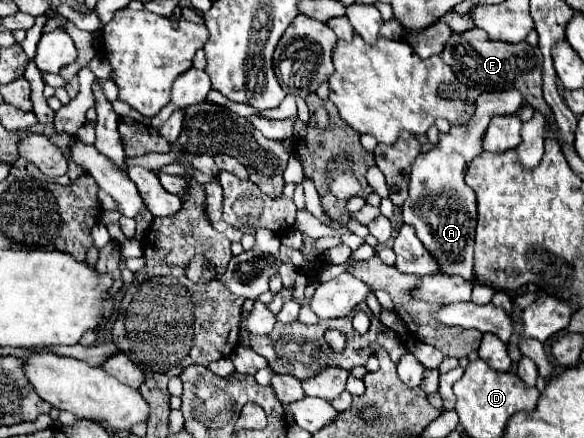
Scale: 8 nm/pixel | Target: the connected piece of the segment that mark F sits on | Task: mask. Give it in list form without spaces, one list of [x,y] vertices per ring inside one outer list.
[[[471,29],[471,31],[463,31],[463,33],[453,33],[451,39],[447,41],[443,53],[471,53],[471,55],[467,55],[467,69],[451,69],[459,81],[463,81],[469,87],[479,87],[483,91],[501,91],[503,87],[515,87],[517,91],[523,93],[525,101],[533,109],[541,111],[553,123],[555,137],[559,139],[555,119],[553,119],[551,109],[545,103],[543,93],[541,93],[543,57],[539,55],[537,47],[531,47],[527,41],[519,41],[515,45],[503,43],[503,41],[493,41],[487,37],[487,33],[483,29]]]

